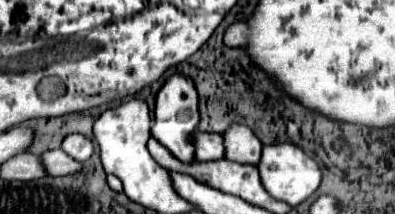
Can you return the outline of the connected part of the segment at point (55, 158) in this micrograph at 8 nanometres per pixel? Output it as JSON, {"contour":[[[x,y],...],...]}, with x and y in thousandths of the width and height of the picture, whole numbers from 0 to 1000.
{"contour":[[[127,701],[106,720],[106,757],[116,766],[116,804],[127,822],[172,822],[197,813],[208,794],[208,766],[177,738],[162,701]]]}

